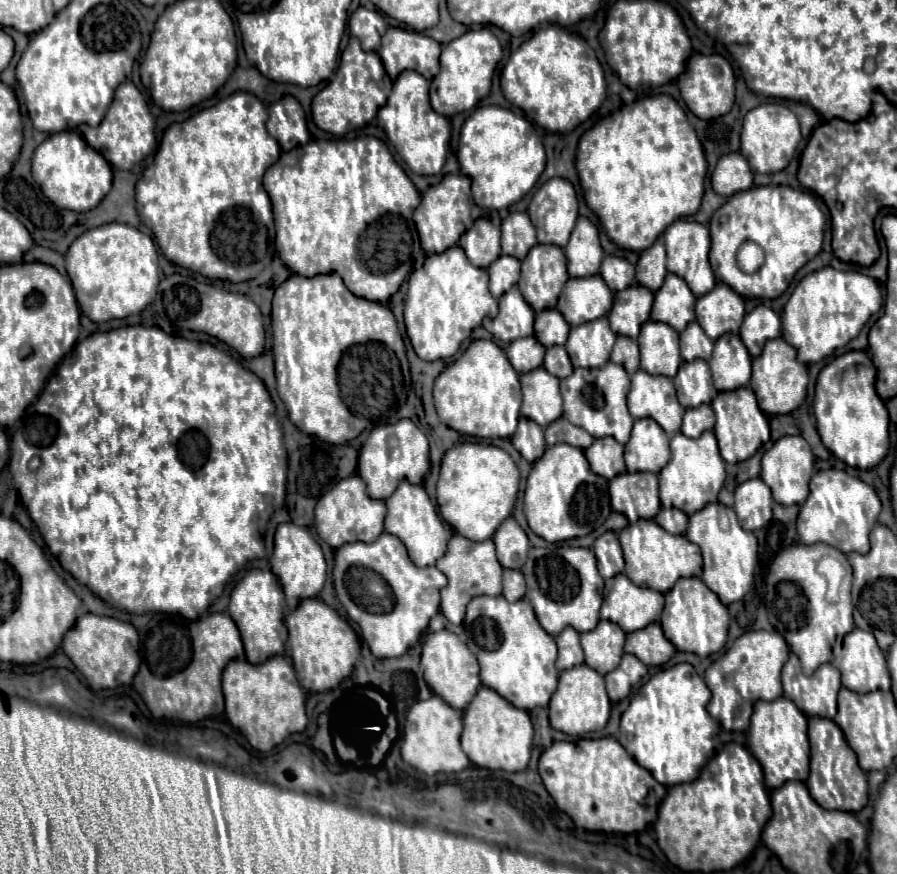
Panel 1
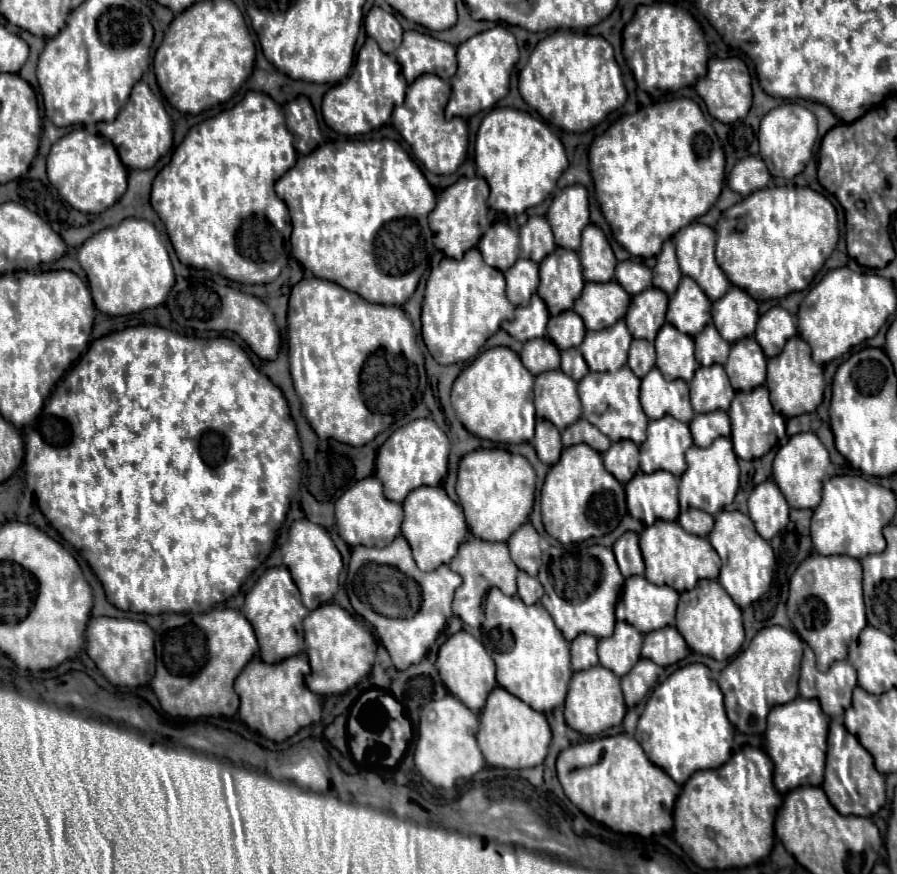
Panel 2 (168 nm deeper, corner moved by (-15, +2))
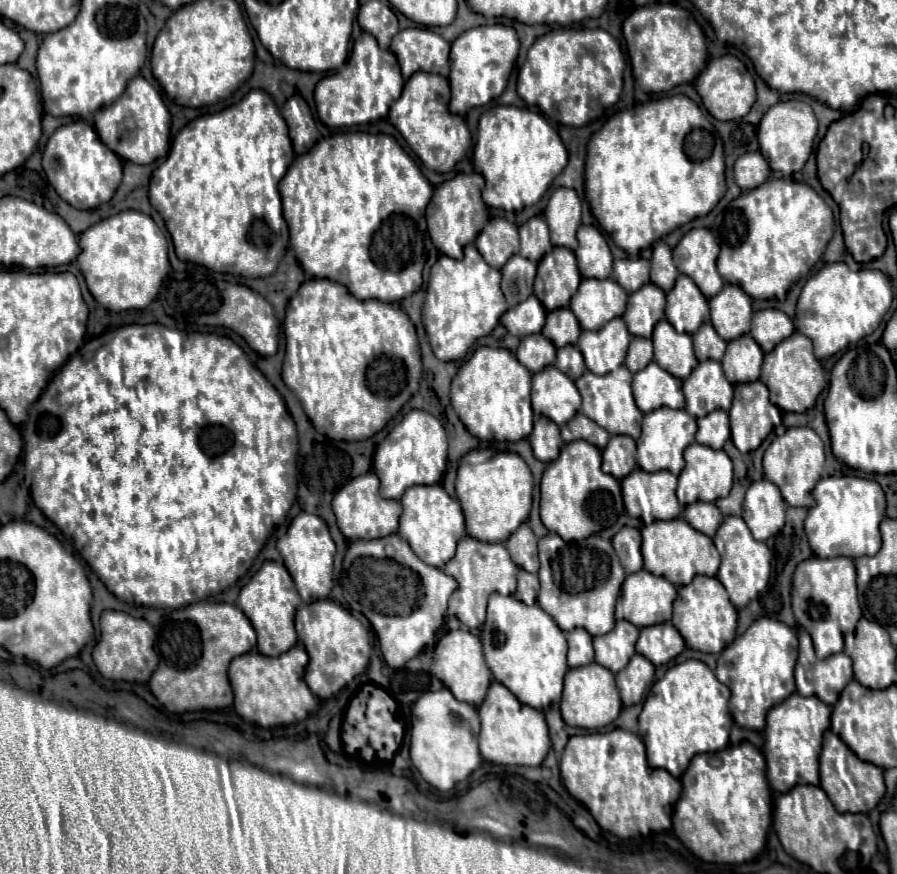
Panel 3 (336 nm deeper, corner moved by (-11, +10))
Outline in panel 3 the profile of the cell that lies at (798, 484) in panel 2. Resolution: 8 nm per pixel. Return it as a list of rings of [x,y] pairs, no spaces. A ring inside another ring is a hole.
[[[791,427],[781,437],[775,437],[763,455],[765,479],[779,485],[783,499],[793,507],[813,507],[813,487],[821,477],[825,463],[823,441],[811,427]]]

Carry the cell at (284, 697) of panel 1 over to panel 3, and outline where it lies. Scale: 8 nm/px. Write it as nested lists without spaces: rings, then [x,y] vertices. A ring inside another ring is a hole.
[[[301,643],[279,657],[265,657],[259,651],[249,651],[235,657],[229,665],[229,681],[235,693],[235,711],[245,721],[261,727],[291,725],[303,721],[319,707],[319,699],[307,689],[307,683],[303,681],[307,661],[309,657]]]

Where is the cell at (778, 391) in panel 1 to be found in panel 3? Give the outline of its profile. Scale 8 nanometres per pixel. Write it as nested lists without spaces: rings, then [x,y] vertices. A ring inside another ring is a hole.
[[[795,331],[791,337],[783,339],[771,353],[763,359],[763,373],[761,381],[767,385],[771,393],[771,403],[779,407],[781,411],[793,411],[803,413],[811,409],[819,397],[819,393],[825,387],[825,375],[823,367],[813,355],[813,345],[809,337],[803,337],[799,331]]]

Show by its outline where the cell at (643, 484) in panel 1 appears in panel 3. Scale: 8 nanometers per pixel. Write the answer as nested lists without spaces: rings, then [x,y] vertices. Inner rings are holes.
[[[643,469],[631,471],[623,481],[623,501],[631,517],[643,519],[645,525],[657,519],[675,519],[681,515],[677,501],[677,477],[669,471],[647,473]]]

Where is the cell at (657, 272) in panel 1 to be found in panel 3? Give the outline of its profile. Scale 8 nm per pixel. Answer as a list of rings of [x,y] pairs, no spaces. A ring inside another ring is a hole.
[[[657,241],[653,245],[653,257],[651,257],[651,281],[659,285],[663,291],[669,291],[677,279],[679,271],[673,263],[671,247],[665,241]]]

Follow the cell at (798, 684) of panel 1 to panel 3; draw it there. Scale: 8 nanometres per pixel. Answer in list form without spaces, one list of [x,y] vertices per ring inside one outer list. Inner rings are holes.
[[[797,629],[797,635],[799,635],[799,653],[801,653],[801,657],[807,659],[807,665],[811,669],[811,681],[813,681],[815,695],[823,703],[835,705],[837,699],[841,697],[845,685],[853,679],[851,659],[845,653],[835,653],[823,661],[819,661],[813,653],[811,637],[803,629]]]

